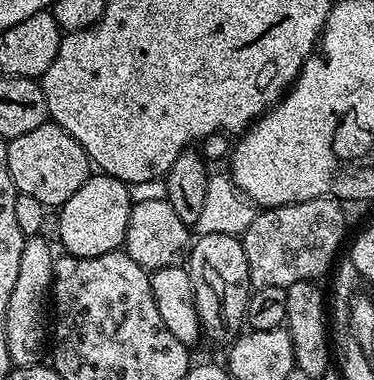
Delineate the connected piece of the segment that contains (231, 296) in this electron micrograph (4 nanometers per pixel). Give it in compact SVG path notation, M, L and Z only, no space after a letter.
M199 234L192 241L185 265L193 280L200 327L213 341L230 343L240 329L238 326L244 325L247 302L253 289L242 237L234 234Z

